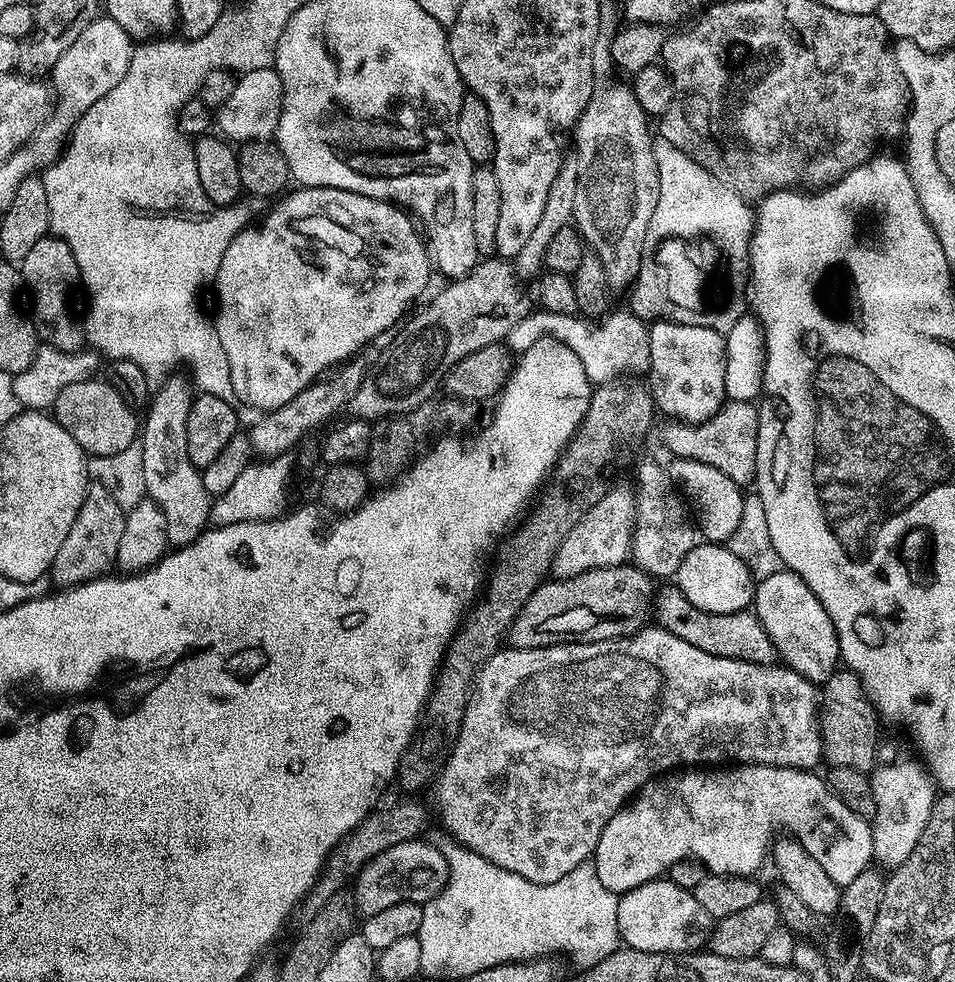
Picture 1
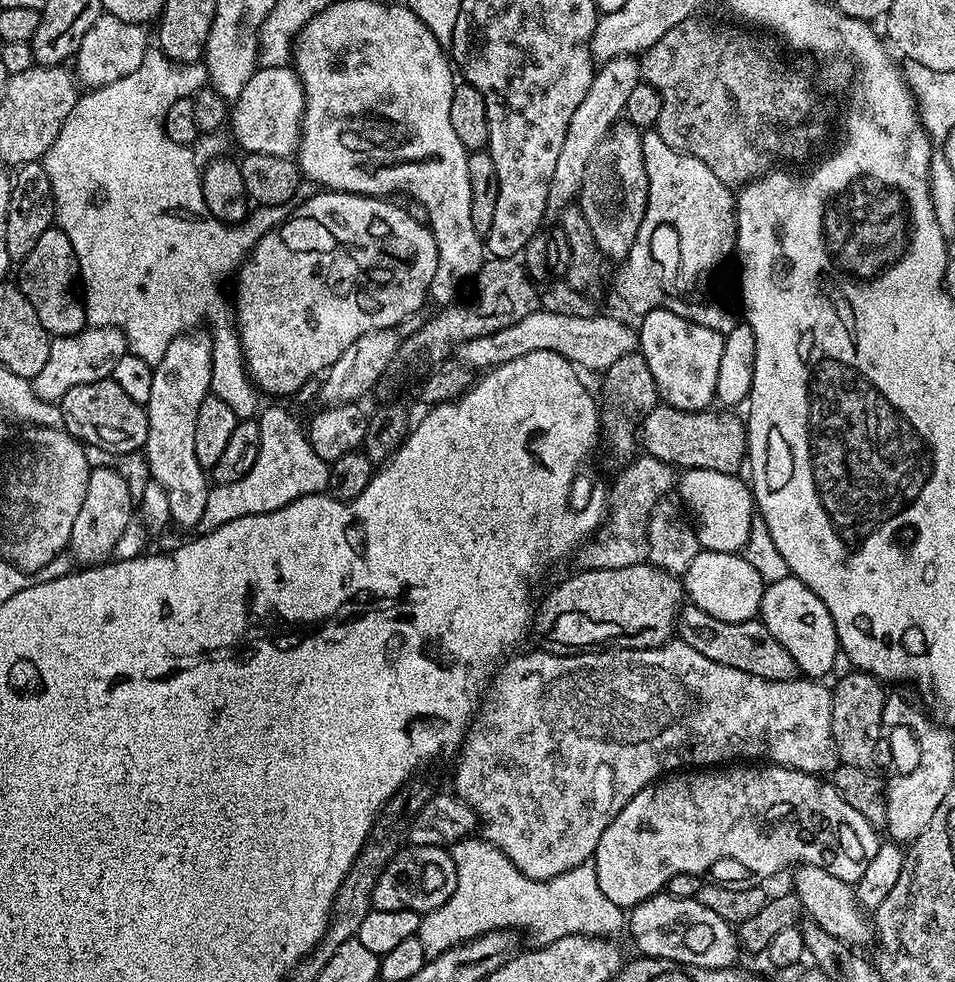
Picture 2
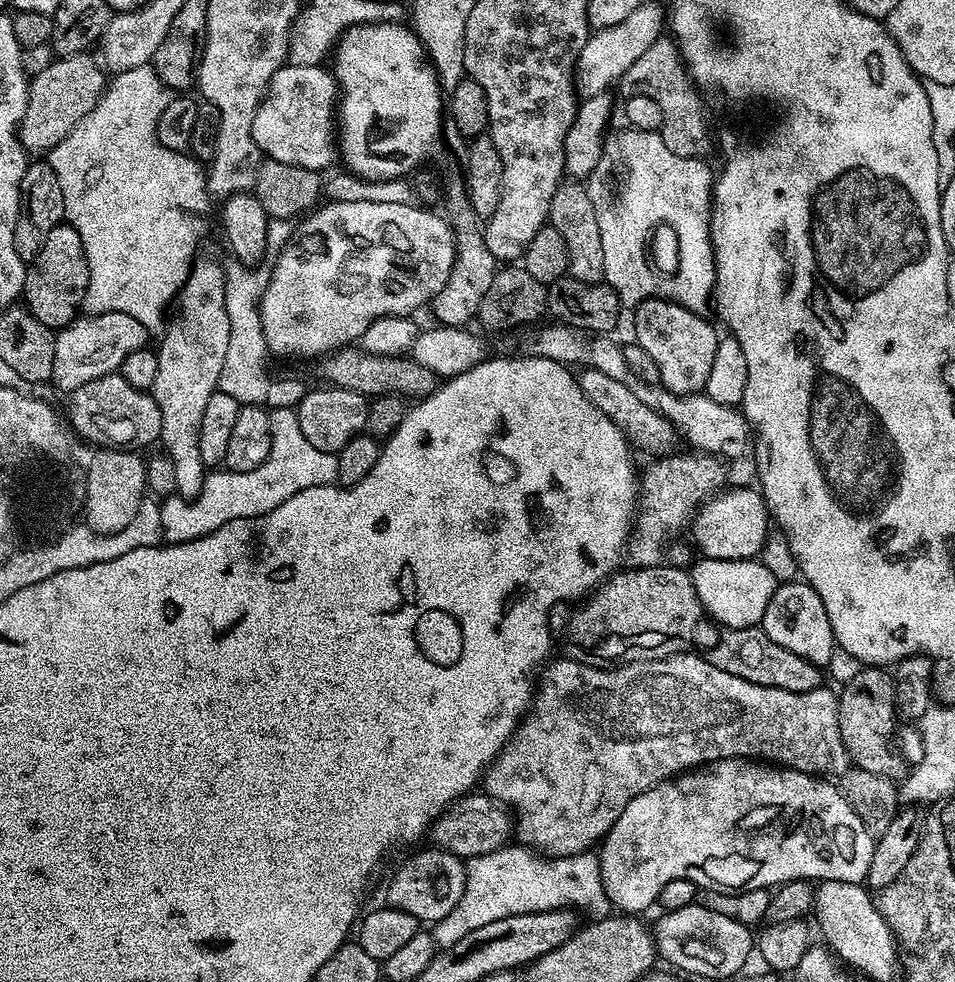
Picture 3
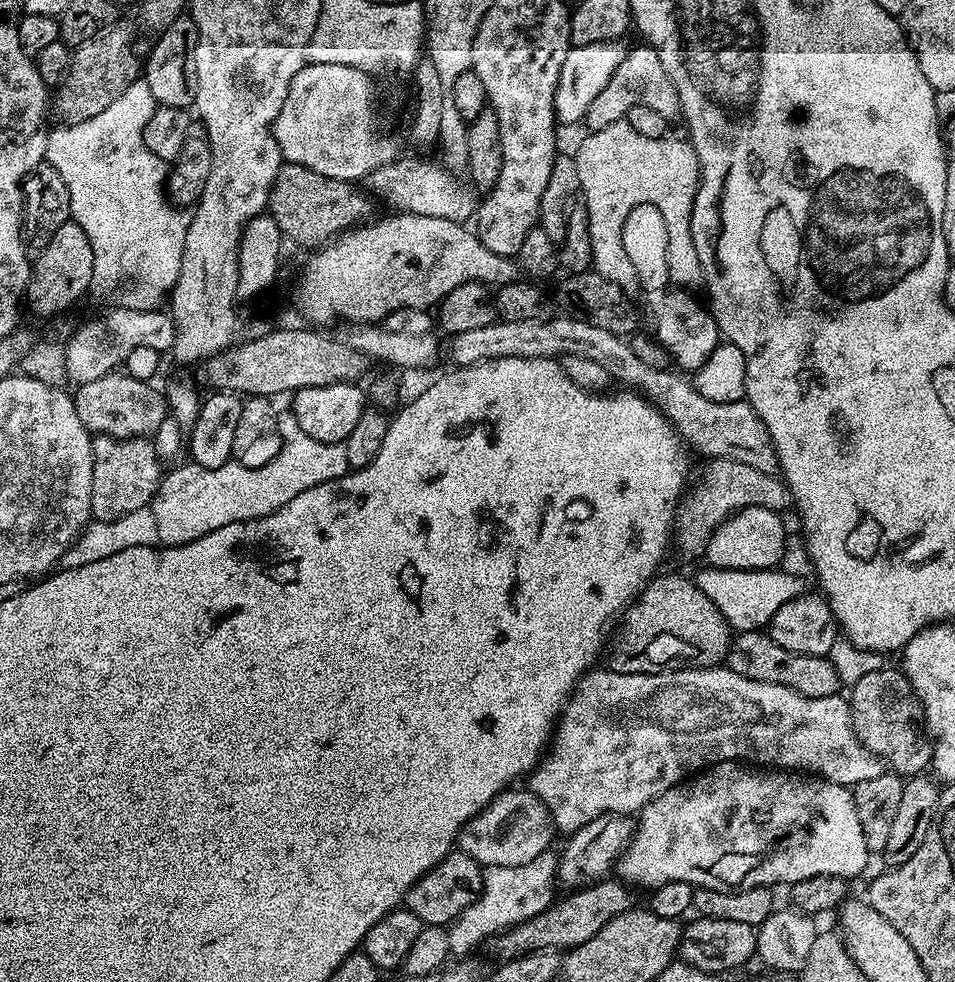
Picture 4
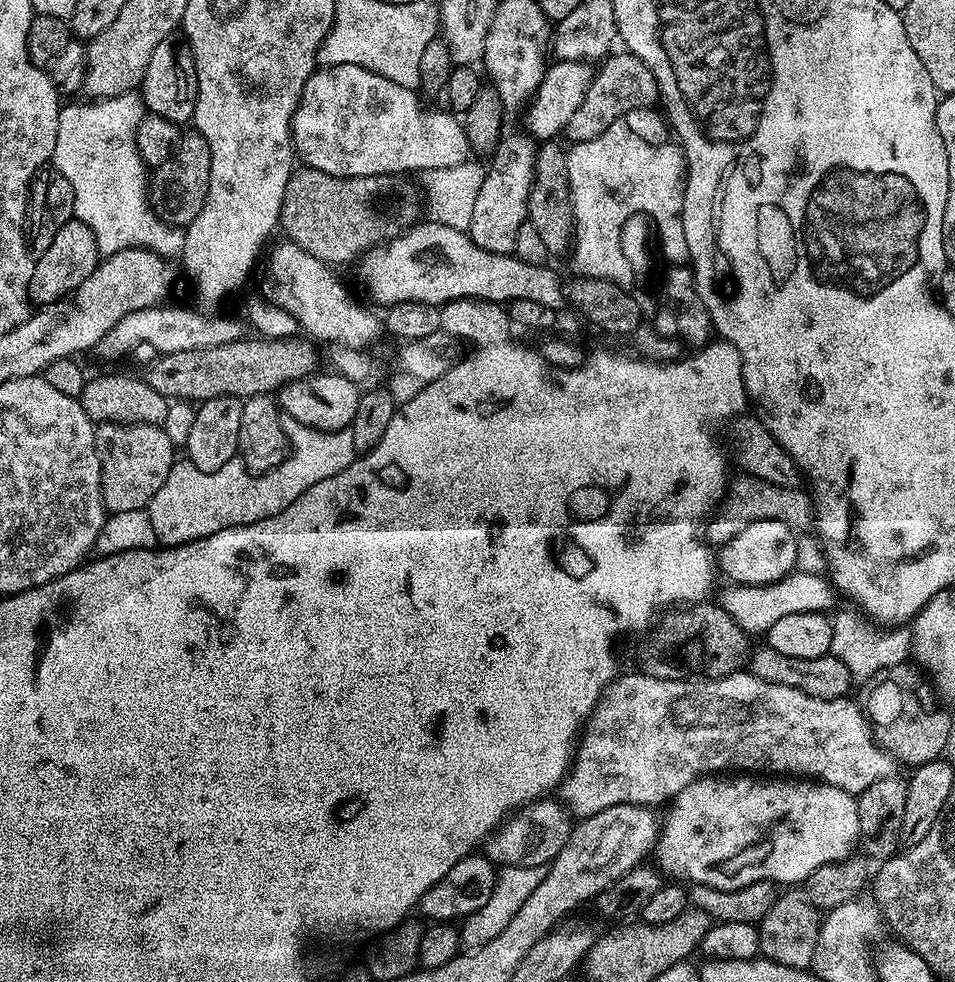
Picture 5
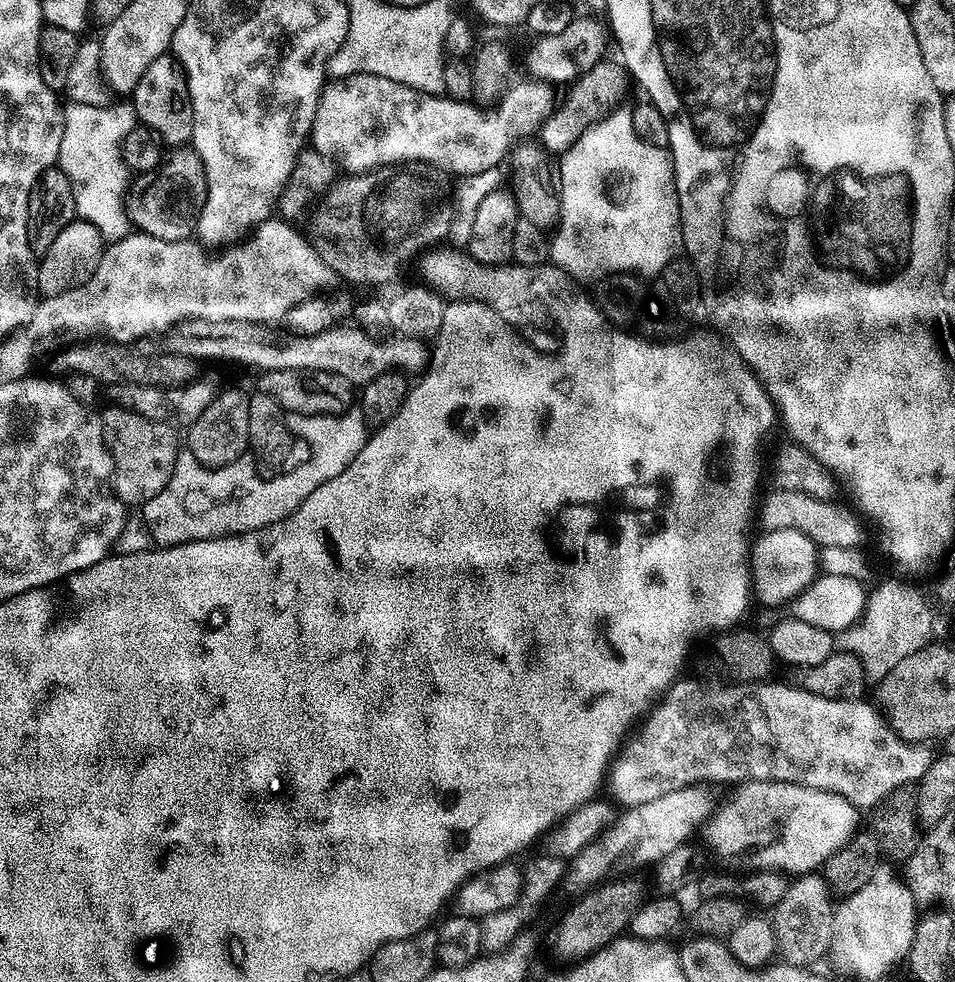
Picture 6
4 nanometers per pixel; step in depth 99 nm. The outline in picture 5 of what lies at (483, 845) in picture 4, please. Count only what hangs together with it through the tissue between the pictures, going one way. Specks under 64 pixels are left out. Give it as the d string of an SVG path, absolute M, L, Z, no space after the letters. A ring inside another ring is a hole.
M541 798L522 808L487 841L486 855L489 860L500 866L513 864L538 869L551 864L562 846L566 846L574 820L569 809L559 799L548 799L552 798Z

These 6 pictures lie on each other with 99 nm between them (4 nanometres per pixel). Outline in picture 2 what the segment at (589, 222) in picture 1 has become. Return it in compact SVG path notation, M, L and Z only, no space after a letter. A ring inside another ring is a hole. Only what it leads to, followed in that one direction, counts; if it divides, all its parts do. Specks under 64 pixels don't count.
M618 122L613 126L607 138L596 152L594 168L601 172L602 175L608 176L605 180L595 180L589 178L584 181L584 189L580 191L578 197L578 206L586 214L586 222L590 222L590 230L594 230L594 242L603 250L605 257L623 261L627 257L631 248L636 247L638 230L644 221L645 207L648 205L648 175L644 165L644 154L642 152L642 142L644 137L641 129L635 128L627 122ZM608 188L620 192L616 196L616 201L612 201L612 196L608 193Z

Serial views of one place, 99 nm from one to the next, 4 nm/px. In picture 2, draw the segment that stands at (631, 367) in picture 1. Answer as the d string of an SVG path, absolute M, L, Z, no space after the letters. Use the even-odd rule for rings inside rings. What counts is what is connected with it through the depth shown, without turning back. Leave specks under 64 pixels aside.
M537 310L526 314L522 322L514 322L497 332L467 340L455 349L454 356L459 363L473 370L491 370L506 362L514 362L514 358L522 358L534 350L550 350L562 354L581 369L589 368L597 374L603 373L622 354L637 351L638 332L635 327L627 328L620 320L612 316L583 316L574 318L566 314L550 314Z

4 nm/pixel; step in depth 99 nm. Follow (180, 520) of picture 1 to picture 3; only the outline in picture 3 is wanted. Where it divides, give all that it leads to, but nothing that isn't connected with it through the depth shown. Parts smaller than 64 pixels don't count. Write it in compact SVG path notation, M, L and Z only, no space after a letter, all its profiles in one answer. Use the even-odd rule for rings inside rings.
M197 259L192 265L184 287L180 289L178 305L180 309L176 317L167 325L168 333L164 336L160 348L156 352L158 358L158 378L154 378L154 386L150 389L162 412L162 430L159 443L164 444L163 451L174 466L175 495L190 501L200 493L204 485L206 469L202 462L202 454L198 454L198 426L202 426L202 410L206 410L206 401L210 394L218 391L224 374L226 362L226 346L230 342L230 318L224 309L224 289L226 275L216 260Z

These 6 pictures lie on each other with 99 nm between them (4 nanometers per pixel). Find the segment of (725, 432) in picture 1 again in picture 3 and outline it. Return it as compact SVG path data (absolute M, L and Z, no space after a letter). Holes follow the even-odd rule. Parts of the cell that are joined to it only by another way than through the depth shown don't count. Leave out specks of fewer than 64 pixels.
M584 368L581 373L578 379L582 394L586 394L586 398L592 405L602 410L606 418L613 420L623 430L633 449L641 448L644 452L653 452L652 456L656 458L664 458L677 451L678 431L676 426L658 410L650 410L646 402L642 402L633 394L631 387L625 381L610 378L610 374L602 374L602 370L593 368Z

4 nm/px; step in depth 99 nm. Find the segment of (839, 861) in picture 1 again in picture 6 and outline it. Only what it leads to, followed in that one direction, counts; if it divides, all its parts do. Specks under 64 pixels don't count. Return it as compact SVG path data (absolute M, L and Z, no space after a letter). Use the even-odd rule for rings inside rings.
M750 780L741 785L735 791L736 797L732 800L732 805L724 812L717 813L707 825L708 840L721 852L724 856L733 856L740 864L745 864L745 869L759 870L762 868L771 868L775 871L785 874L812 874L817 870L823 869L824 863L831 858L835 852L847 844L849 840L856 834L858 825L856 825L856 816L858 810L850 802L846 802L844 798L836 794L830 794L826 790L814 790L810 786L798 786L797 784L787 784L786 782L778 782L777 780Z

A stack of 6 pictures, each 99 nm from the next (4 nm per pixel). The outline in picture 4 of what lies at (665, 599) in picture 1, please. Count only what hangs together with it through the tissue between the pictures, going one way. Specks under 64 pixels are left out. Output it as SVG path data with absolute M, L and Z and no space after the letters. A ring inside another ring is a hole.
M764 630L739 633L728 651L726 667L734 674L742 674L742 678L747 680L786 686L806 698L835 696L842 688L838 671L828 656L798 654L794 650L786 650L786 646L778 646L778 642L774 642L774 638Z

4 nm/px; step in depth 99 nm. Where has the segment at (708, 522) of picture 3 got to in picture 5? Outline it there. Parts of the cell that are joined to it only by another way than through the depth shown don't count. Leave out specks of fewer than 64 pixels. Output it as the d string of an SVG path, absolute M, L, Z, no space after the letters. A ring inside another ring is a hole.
M767 520L746 526L730 542L719 545L718 562L721 571L729 576L732 584L774 584L797 571L797 533L782 522Z

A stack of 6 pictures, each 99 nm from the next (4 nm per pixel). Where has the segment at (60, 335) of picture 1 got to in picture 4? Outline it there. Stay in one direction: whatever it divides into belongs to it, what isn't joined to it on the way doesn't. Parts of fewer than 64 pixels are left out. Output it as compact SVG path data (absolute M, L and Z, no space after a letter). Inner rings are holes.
M69 218L65 224L58 226L54 238L50 238L46 250L42 250L39 256L31 261L32 273L28 279L28 291L26 304L33 308L40 316L56 316L67 308L72 308L85 295L89 295L92 287L92 275L94 274L94 250L90 250L90 238L86 238L86 230L78 226L76 221Z

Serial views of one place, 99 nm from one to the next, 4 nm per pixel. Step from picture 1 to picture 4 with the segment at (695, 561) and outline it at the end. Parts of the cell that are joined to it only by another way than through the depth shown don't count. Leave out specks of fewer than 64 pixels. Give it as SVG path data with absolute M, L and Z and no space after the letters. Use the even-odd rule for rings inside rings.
M704 566L694 576L696 585L718 606L722 618L726 618L729 628L737 633L755 632L763 629L778 614L781 606L786 606L794 597L805 591L805 581L791 576L783 570L759 568L758 570L734 570L733 568L713 568Z

